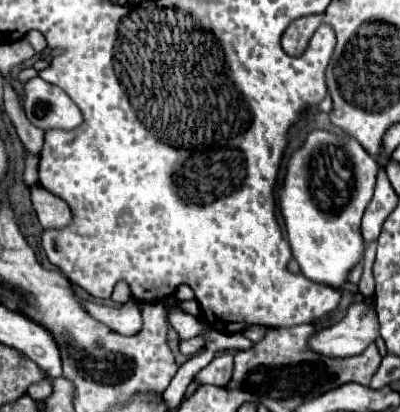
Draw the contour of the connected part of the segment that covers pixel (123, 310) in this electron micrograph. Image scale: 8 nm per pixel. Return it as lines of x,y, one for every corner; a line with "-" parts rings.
132,302
122,304
120,308
112,308
112,306
98,306
98,304
84,304
88,314
96,320
100,320
102,324
106,324
110,330
122,334
122,336
134,336
138,334
138,330
142,328
142,316
140,316
140,308

